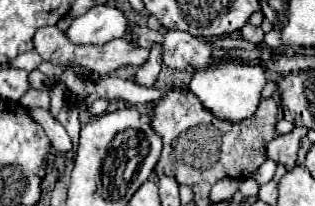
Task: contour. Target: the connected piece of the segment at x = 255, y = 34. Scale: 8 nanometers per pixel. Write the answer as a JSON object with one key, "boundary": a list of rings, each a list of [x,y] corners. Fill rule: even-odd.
{"boundary":[[[247,23],[243,29],[241,29],[241,37],[253,45],[261,45],[263,43],[263,31],[261,27],[255,27],[251,23]]]}

